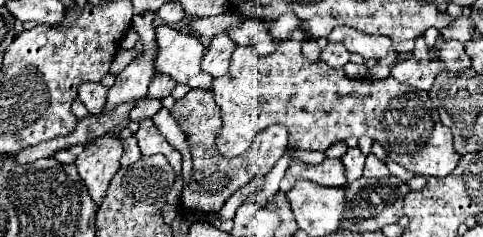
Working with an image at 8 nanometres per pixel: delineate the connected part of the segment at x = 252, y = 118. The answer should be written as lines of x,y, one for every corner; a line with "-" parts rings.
298,26
292,32
292,36
280,42
278,50
268,56
256,54
254,46
240,46
240,44
234,46
228,74
216,78
212,84
214,100
222,116
222,130
216,138
216,148
222,156
236,158
246,154
246,150
250,150
254,142
254,136
260,130
272,124
282,124
288,128
290,144
296,148
324,152
336,140
370,136
372,140
382,144
384,152
394,162
398,162
410,172
444,178
456,168
460,156
452,146
452,132
440,122
438,110
432,104
432,98
426,90
410,90
410,86
396,82
390,76
384,80
354,80
342,74
342,68
330,68
326,66
326,62
320,60
310,64
300,52
300,40
302,40
302,28

